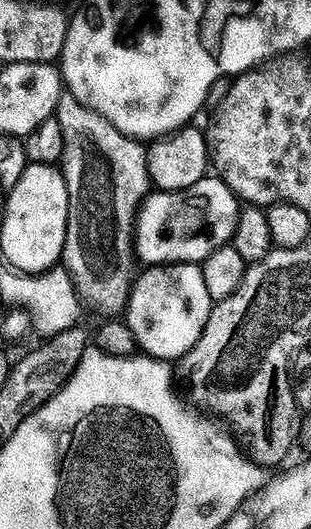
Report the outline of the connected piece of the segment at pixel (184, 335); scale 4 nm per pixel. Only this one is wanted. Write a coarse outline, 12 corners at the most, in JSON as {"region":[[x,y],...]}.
{"region":[[199,264],[138,275],[127,323],[146,357],[183,359],[215,305]]}

